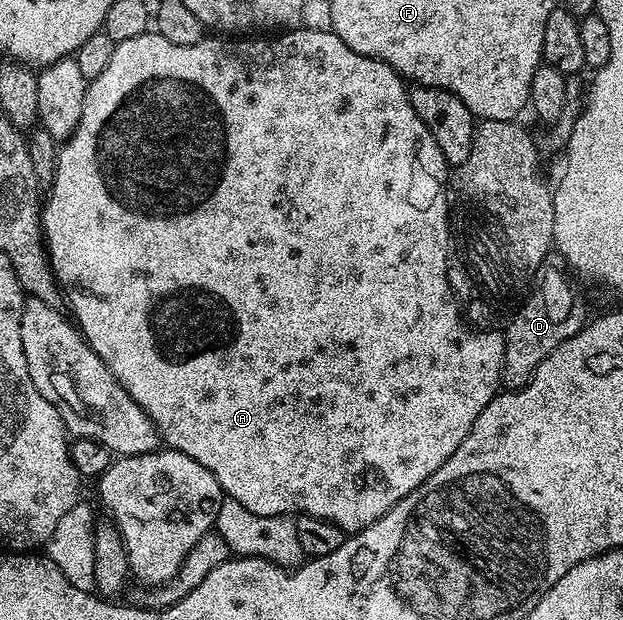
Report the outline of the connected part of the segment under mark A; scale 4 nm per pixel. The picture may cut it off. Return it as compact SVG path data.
M298 26L298 27L297 27L297 28L296 28L296 29L289 29L289 30L286 30L286 31L285 31L285 32L284 32L284 33L277 33L277 34L274 34L274 35L273 35L273 36L272 36L272 37L206 37L206 38L203 38L203 39L201 39L201 40L200 40L200 41L198 41L198 43L196 43L196 44L195 44L195 45L171 45L171 41L167 41L167 37L163 37L163 36L162 36L162 35L158 35L158 34L156 34L156 33L146 33L146 34L143 34L143 35L140 35L140 36L139 36L139 37L131 37L131 41L123 41L123 42L122 42L122 43L118 43L118 44L117 44L117 48L116 48L116 49L115 49L115 53L111 53L111 62L110 62L110 63L109 63L109 64L107 64L107 69L103 69L103 73L99 73L99 77L95 77L95 78L94 78L94 79L92 79L92 80L91 80L91 82L90 82L90 83L89 83L89 88L88 88L88 89L87 89L87 93L86 93L86 94L85 94L85 104L84 104L84 105L83 105L83 117L79 117L79 125L78 125L78 126L77 126L77 128L76 128L76 129L75 129L75 133L74 133L74 134L73 134L73 136L71 136L71 138L69 138L69 139L66 139L66 140L64 140L64 142L62 142L62 143L61 143L61 144L60 144L60 147L59 147L59 150L58 150L58 153L57 153L57 168L56 168L56 169L55 169L55 177L54 177L54 178L53 178L53 185L52 185L52 187L50 187L50 188L48 188L48 191L47 191L47 198L46 198L46 199L45 199L45 200L44 200L44 203L43 203L43 206L42 206L42 208L41 208L41 229L42 229L42 232L43 232L43 234L44 234L44 237L45 237L45 249L46 249L46 251L48 251L48 253L49 253L49 264L51 264L51 265L52 265L52 266L53 266L53 272L54 272L54 273L55 273L55 277L56 277L56 278L57 278L57 281L58 281L58 284L59 284L59 286L60 286L60 288L61 288L61 290L62 290L62 292L63 292L63 299L64 299L64 302L65 302L65 303L66 303L66 304L67 304L67 303L68 303L68 302L69 302L69 307L70 307L70 309L71 309L71 310L73 310L73 315L74 315L74 316L73 316L73 315L72 315L72 318L73 318L73 319L74 319L74 320L75 320L75 323L76 323L76 326L77 326L77 327L78 327L78 328L79 328L79 330L80 330L80 332L81 332L81 334L82 334L82 335L84 335L84 337L85 337L85 339L86 339L86 340L87 340L87 342L89 342L89 344L90 344L90 345L91 345L91 349L92 349L92 350L93 350L93 352L95 352L95 353L96 353L96 354L97 354L97 355L98 355L98 357L100 357L100 358L101 358L101 360L103 360L103 362L104 362L104 363L105 363L105 364L106 364L106 365L107 365L107 369L111 369L111 373L112 373L112 374L113 374L113 375L114 375L114 377L116 377L116 379L117 379L117 380L118 380L118 381L119 381L119 385L123 385L123 389L127 389L127 393L131 393L131 397L132 397L132 398L133 398L133 399L134 399L134 400L135 400L135 401L136 401L136 402L137 402L137 404L139 404L139 405L140 405L140 407L142 407L142 409L144 409L144 410L145 410L145 412L146 412L146 413L147 413L147 417L151 417L151 421L152 421L152 422L153 422L153 424L154 424L154 425L156 425L156 426L157 426L157 433L158 433L158 436L160 436L160 438L161 438L161 439L162 439L162 440L163 440L163 443L164 443L164 446L165 446L165 447L166 447L166 448L169 448L169 449L172 449L172 450L175 450L175 451L178 451L178 452L179 452L179 453L187 453L187 457L191 457L191 458L192 458L192 459L194 459L194 460L195 460L195 461L199 461L199 465L203 465L203 469L211 469L211 473L212 473L212 474L213 474L213 476L214 476L214 477L215 477L215 481L219 481L219 485L220 485L220 486L221 486L221 490L222 490L222 492L224 492L224 494L225 494L225 495L226 495L226 496L228 496L228 498L231 498L231 499L234 499L234 500L235 500L235 501L239 501L239 505L243 505L243 506L244 506L244 507L246 507L246 508L247 508L247 509L251 509L251 513L259 513L259 514L260 514L260 515L287 515L287 516L290 516L290 517L293 517L293 516L296 516L296 515L297 515L297 514L298 514L298 513L300 513L300 514L303 514L303 515L310 515L310 516L311 516L311 517L315 517L315 518L316 518L316 519L328 519L328 520L329 520L329 522L330 522L330 523L333 523L333 524L335 524L335 525L336 525L336 526L337 526L337 527L340 527L340 528L341 528L341 530L342 530L342 531L344 531L344 532L346 532L346 533L352 533L352 532L355 532L355 531L362 531L362 530L363 530L363 529L367 529L367 525L371 525L371 524L372 524L372 523L374 523L374 522L375 522L375 521L379 521L379 517L383 517L383 513L387 513L387 512L388 512L388 511L390 511L390 510L391 510L391 508L393 508L393 507L394 507L394 505L395 505L395 504L396 504L396 503L398 503L398 501L400 501L400 500L401 500L401 499L402 499L402 498L403 498L403 497L407 497L407 493L411 493L411 492L412 492L412 491L413 491L413 490L414 490L414 489L416 489L416 488L417 488L417 487L418 487L418 486L419 486L419 485L423 485L423 481L427 481L427 477L431 477L431 473L435 473L435 472L436 472L436 471L437 471L437 470L439 470L439 468L441 468L441 467L442 467L442 466L443 466L443 464L444 464L444 463L445 463L445 462L447 462L447 461L448 461L448 459L449 459L449 458L450 458L450 457L451 457L451 453L455 453L455 449L459 449L459 445L463 445L463 441L464 441L464 440L465 440L465 438L466 438L466 437L467 437L467 433L471 433L471 429L472 429L472 428L473 428L473 426L474 426L474 425L475 425L475 421L476 421L476 420L477 420L477 418L478 418L478 417L479 417L479 413L483 413L483 409L484 409L484 408L485 408L485 407L486 407L486 405L487 405L487 404L488 404L488 403L489 403L489 402L490 402L490 401L492 401L492 399L493 399L493 398L494 398L494 397L496 397L496 395L498 395L498 394L499 394L499 388L500 388L500 387L501 387L501 386L502 386L502 381L501 381L501 366L502 366L502 365L503 365L503 361L504 361L504 360L505 360L505 337L504 337L504 334L502 334L502 332L501 332L501 331L500 331L500 330L498 330L498 331L472 331L472 329L471 329L471 328L469 328L469 327L468 327L468 325L467 325L467 324L465 324L465 319L464 319L464 317L463 317L463 316L461 316L461 311L460 311L460 309L459 309L459 308L457 308L457 299L456 299L456 297L455 297L455 296L453 296L453 287L452 287L452 285L451 285L451 284L449 284L449 251L450 251L450 255L451 255L451 199L450 199L450 196L449 196L449 195L448 195L448 194L447 194L447 180L448 180L448 179L449 179L449 178L450 178L450 175L451 175L451 171L450 171L450 168L449 168L449 167L448 167L448 166L447 166L447 164L446 164L446 162L445 162L445 158L444 158L444 157L443 157L443 153L439 153L439 145L435 145L435 137L431 137L431 133L430 133L430 132L429 132L429 130L428 130L428 129L427 129L427 125L423 125L423 121L419 121L419 113L415 113L415 109L414 109L414 108L413 108L413 106L412 106L412 105L411 105L411 101L410 101L410 100L409 100L409 87L408 87L408 86L407 86L407 83L406 83L406 80L404 80L404 79L402 79L402 78L401 78L401 74L400 74L400 73L398 73L398 71L396 71L396 70L395 70L395 69L394 69L394 68L393 68L393 67L392 67L392 66L391 66L391 65L387 65L387 64L386 64L386 63L384 63L384 62L383 62L383 61L379 61L379 60L378 60L378 59L376 59L376 58L375 58L375 57L363 57L363 56L362 56L362 55L360 55L360 54L359 54L359 53L355 53L355 49L351 49L351 48L349 48L349 47L348 47L348 45L343 45L343 41L342 41L342 40L341 40L341 39L340 39L340 37L338 37L338 35L337 35L337 34L336 34L336 33L334 33L334 32L333 32L333 30L332 30L332 31L316 31L316 30L315 30L315 29L307 29L307 28L306 28L306 27L303 27L303 26Z

